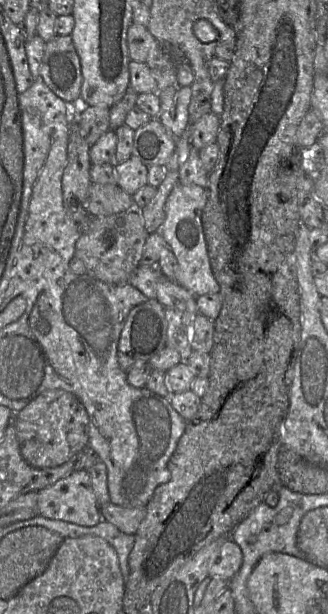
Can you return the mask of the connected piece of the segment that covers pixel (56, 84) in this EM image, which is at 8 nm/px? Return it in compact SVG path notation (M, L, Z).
M56 35L50 41L45 42L41 59L39 76L59 98L64 100L69 107L80 103L82 71L79 56L75 50L71 36Z

